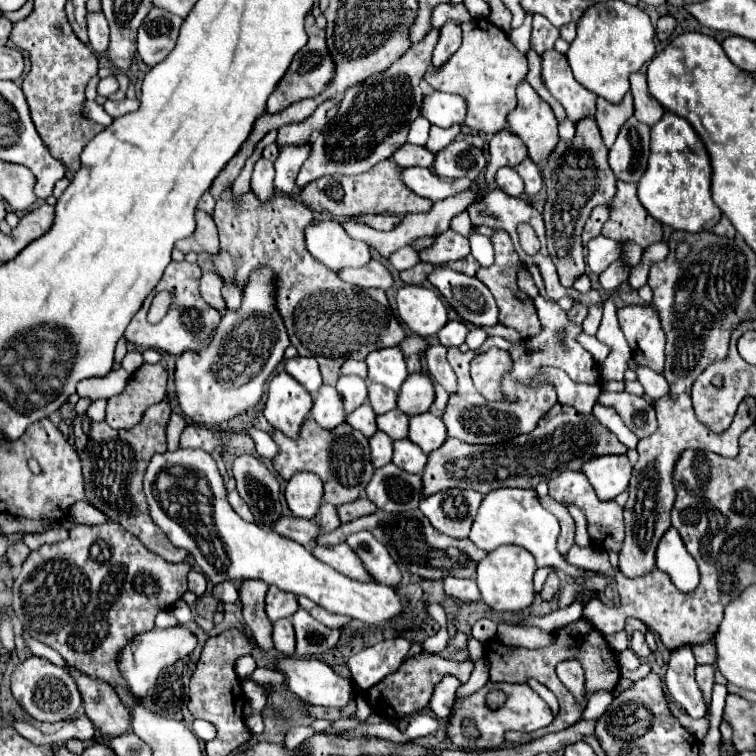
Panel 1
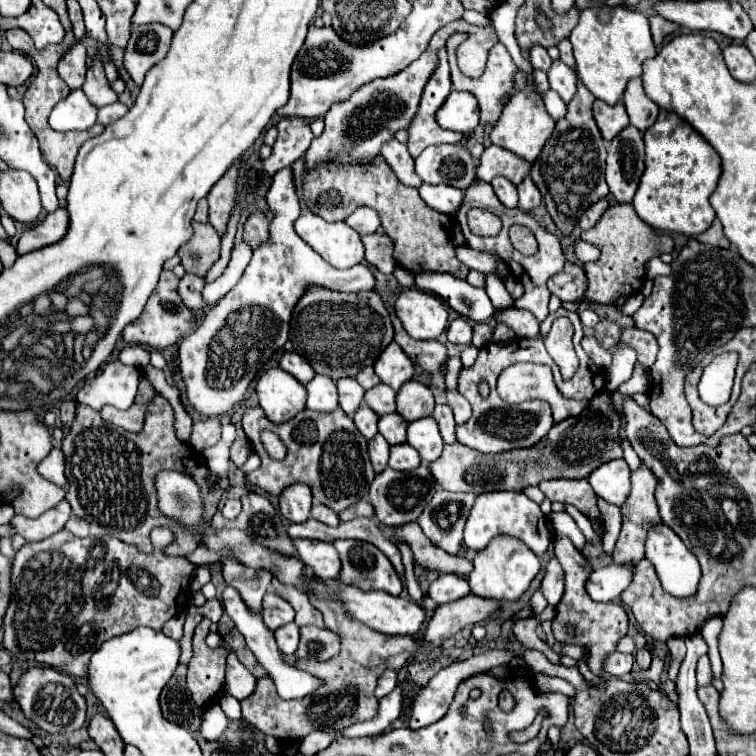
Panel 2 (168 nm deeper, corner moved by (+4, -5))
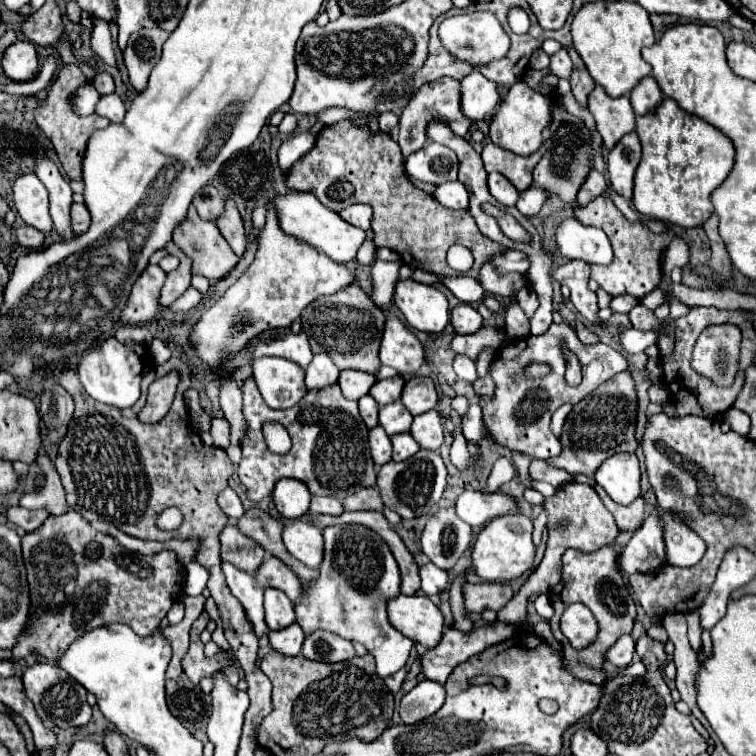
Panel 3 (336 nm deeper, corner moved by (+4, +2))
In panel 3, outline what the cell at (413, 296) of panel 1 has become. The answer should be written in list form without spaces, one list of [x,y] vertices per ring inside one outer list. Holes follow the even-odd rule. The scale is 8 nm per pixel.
[[[416,280],[398,282],[394,304],[404,314],[406,322],[420,332],[440,334],[450,318],[446,296],[438,288]]]

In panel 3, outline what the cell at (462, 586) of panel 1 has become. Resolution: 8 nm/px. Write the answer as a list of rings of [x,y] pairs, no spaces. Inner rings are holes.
[[[432,562],[420,566],[420,578],[422,578],[422,590],[426,596],[438,596],[448,588],[448,574],[434,566]]]

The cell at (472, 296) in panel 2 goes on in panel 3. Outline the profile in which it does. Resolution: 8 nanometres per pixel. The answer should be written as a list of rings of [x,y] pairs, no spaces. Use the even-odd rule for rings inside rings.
[[[456,276],[456,278],[442,278],[442,284],[460,300],[466,304],[478,304],[484,298],[484,288],[468,276]]]

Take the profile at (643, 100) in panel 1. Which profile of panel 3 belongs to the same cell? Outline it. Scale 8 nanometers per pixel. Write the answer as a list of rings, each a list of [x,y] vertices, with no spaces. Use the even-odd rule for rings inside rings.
[[[648,76],[644,78],[632,92],[630,92],[630,100],[632,100],[632,108],[638,116],[652,112],[656,106],[660,106],[660,102],[664,100],[664,94],[658,86],[658,82]]]

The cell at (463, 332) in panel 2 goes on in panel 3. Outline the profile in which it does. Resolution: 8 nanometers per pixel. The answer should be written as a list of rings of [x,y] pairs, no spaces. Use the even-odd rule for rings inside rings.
[[[458,304],[452,310],[452,326],[458,334],[474,334],[476,330],[482,328],[484,318],[478,314],[478,310],[470,304]]]

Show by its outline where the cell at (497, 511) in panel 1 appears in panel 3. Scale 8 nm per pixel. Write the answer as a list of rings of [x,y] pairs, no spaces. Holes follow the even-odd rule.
[[[474,490],[460,494],[454,506],[456,506],[456,514],[472,528],[482,528],[492,518],[508,512],[512,514],[516,510],[514,500],[504,494],[498,494],[498,492],[486,494],[486,492],[474,492]]]

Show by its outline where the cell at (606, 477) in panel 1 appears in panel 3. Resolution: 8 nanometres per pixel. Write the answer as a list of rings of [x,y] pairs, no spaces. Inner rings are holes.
[[[614,454],[600,466],[594,480],[608,492],[616,504],[630,504],[642,496],[640,462],[636,454]]]

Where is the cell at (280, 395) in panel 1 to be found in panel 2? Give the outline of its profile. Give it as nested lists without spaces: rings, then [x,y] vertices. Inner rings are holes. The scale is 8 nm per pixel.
[[[280,367],[268,369],[258,379],[256,393],[266,417],[276,425],[290,421],[306,407],[306,387]]]

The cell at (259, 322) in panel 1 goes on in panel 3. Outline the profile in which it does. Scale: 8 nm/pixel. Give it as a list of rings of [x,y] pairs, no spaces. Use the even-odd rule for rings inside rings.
[[[270,202],[268,220],[260,232],[256,260],[242,274],[242,278],[232,284],[210,310],[202,314],[190,340],[194,342],[200,360],[218,372],[224,358],[234,358],[246,348],[250,338],[268,328],[288,328],[320,294],[334,294],[352,280],[354,272],[348,266],[332,262],[326,254],[312,250],[312,246],[304,246],[304,242],[288,238],[288,234],[280,234],[280,226],[276,226],[276,214],[272,214]]]

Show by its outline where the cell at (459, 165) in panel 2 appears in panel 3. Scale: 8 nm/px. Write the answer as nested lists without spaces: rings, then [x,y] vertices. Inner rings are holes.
[[[426,142],[426,146],[406,158],[404,170],[416,180],[442,184],[458,178],[458,158],[446,146]]]

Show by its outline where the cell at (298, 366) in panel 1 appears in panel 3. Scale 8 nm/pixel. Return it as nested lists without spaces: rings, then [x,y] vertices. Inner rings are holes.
[[[300,330],[300,332],[286,332],[280,338],[274,338],[268,342],[258,342],[258,346],[252,352],[252,360],[262,356],[280,356],[280,358],[298,362],[298,366],[306,368],[308,362],[312,360],[312,350],[310,350],[306,332]]]

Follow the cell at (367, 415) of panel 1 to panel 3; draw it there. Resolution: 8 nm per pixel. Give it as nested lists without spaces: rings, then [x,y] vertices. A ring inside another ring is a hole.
[[[364,396],[358,400],[358,404],[360,404],[360,414],[362,414],[364,424],[368,428],[374,428],[378,424],[378,410],[380,410],[376,400],[372,396]]]

